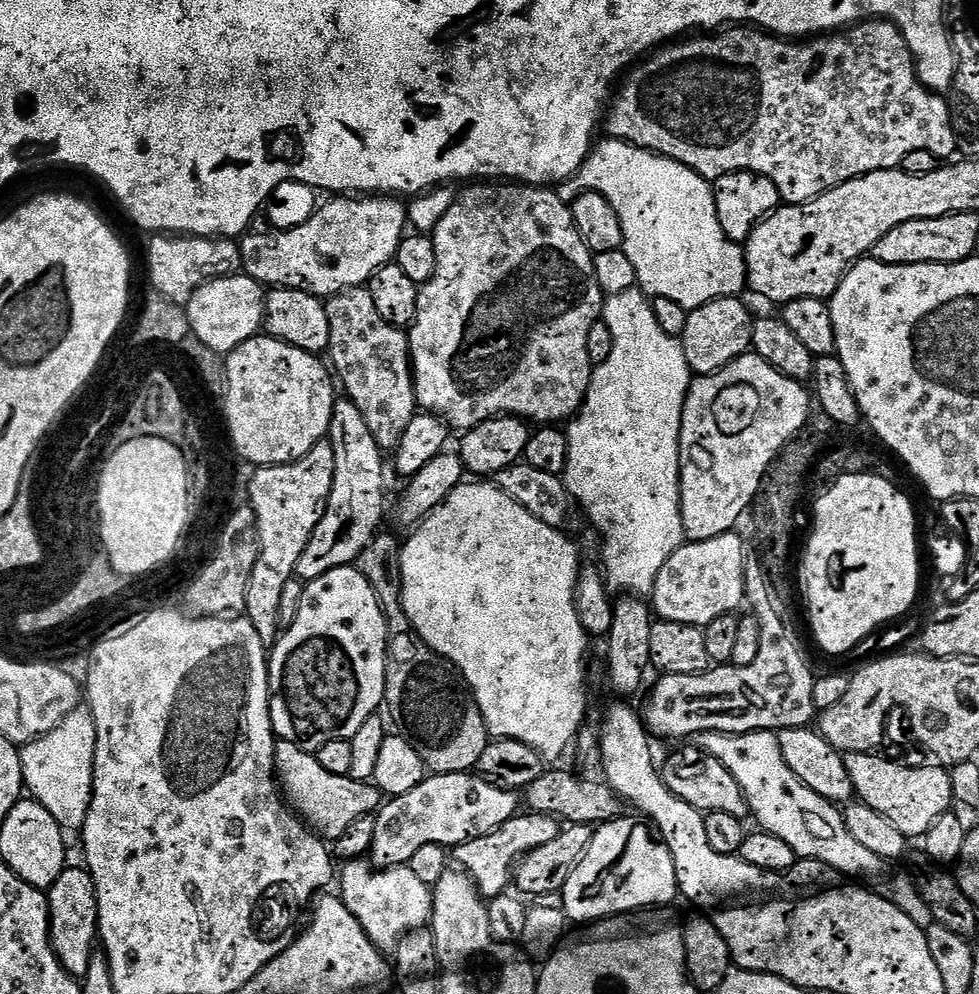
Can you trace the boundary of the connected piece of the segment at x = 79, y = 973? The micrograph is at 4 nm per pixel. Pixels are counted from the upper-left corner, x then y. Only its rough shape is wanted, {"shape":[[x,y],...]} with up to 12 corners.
{"shape":[[87,867],[47,889],[48,933],[60,964],[82,978],[98,940]]}

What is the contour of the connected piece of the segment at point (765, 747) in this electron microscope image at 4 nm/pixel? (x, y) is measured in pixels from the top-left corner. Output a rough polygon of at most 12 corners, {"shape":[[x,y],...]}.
{"shape":[[706,732],[698,744],[797,858],[934,923],[912,877],[863,848],[843,811],[786,766],[777,733]]}

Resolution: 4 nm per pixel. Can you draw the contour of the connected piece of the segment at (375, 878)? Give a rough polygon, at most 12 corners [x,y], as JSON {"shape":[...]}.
{"shape":[[361,858],[338,895],[381,952],[431,921],[432,888],[409,866]]}

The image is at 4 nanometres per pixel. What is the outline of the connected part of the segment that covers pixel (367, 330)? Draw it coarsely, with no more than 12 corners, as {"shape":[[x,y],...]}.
{"shape":[[367,287],[327,297],[343,395],[394,450],[418,415],[407,331]]}

